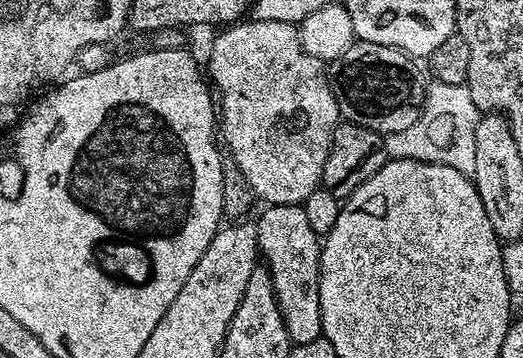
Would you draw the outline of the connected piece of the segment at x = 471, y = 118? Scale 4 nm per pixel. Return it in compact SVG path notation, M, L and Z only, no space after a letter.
M430 83L423 99L423 110L409 128L384 137L388 159L421 160L429 164L445 164L445 168L457 168L457 172L474 175L477 168L476 137L481 112L473 104L473 96L466 84Z

